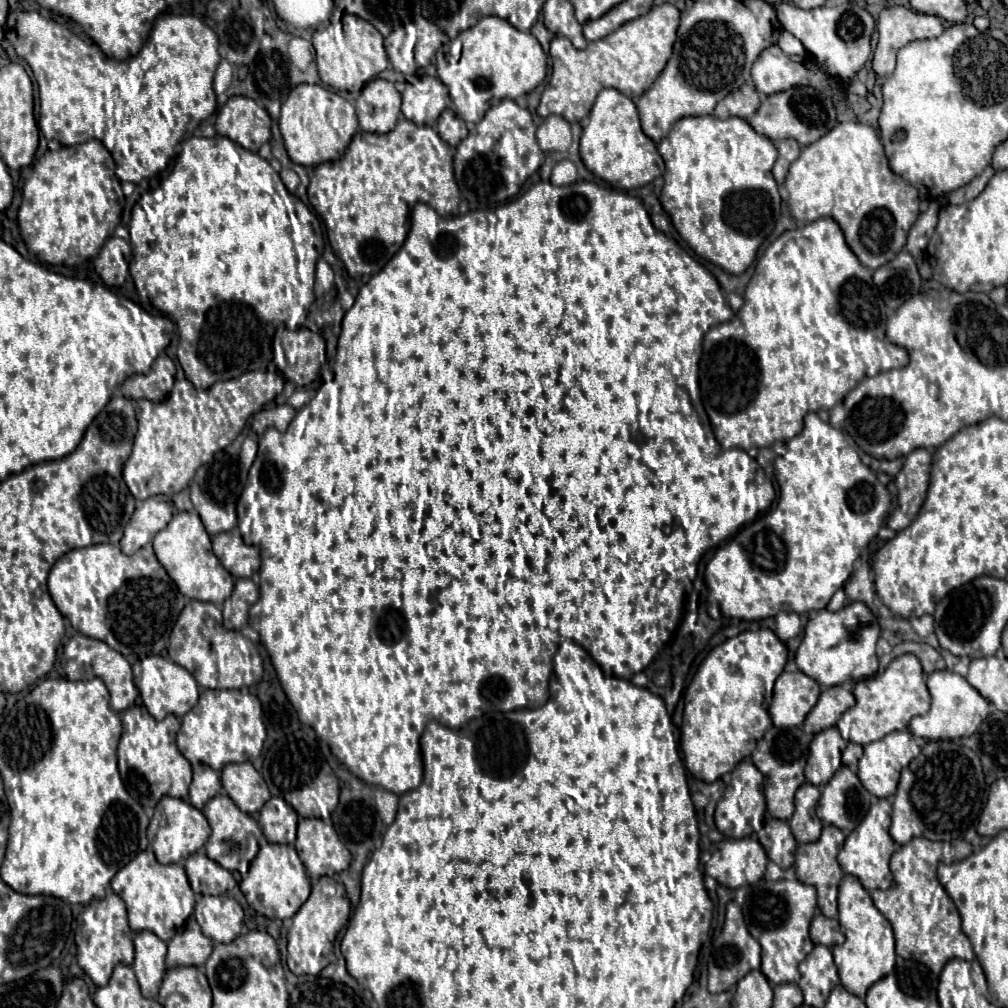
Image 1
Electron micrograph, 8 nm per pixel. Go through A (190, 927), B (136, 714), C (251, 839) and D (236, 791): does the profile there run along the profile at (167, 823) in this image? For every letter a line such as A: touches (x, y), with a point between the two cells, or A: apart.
A: apart
B: touches (170, 796)
C: touches (209, 827)
D: apart

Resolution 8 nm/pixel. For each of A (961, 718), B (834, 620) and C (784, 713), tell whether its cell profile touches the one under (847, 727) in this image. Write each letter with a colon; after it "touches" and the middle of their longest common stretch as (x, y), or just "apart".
A: touches (930, 703)
B: touches (864, 677)
C: apart

